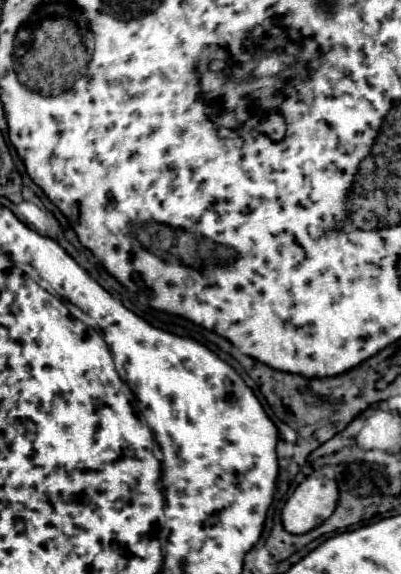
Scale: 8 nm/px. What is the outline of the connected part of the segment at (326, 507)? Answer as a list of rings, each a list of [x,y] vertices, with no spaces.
[[[307,476],[287,500],[281,518],[291,534],[305,534],[327,520],[339,500],[339,488],[333,478]]]

